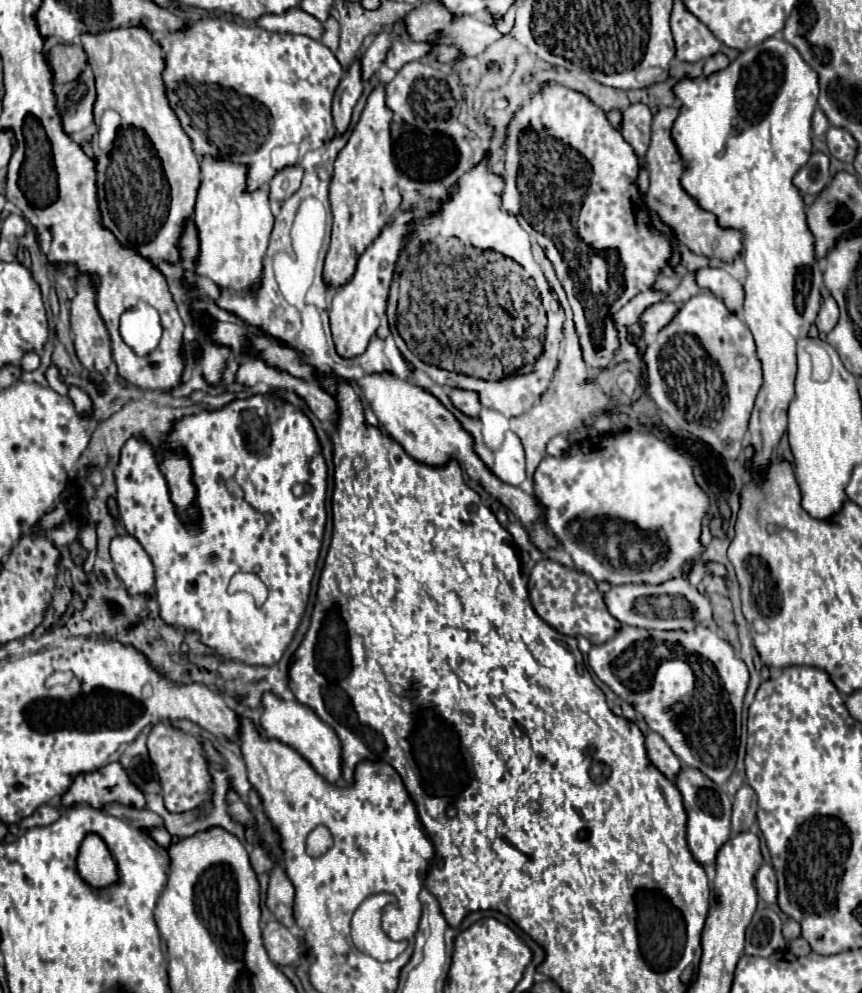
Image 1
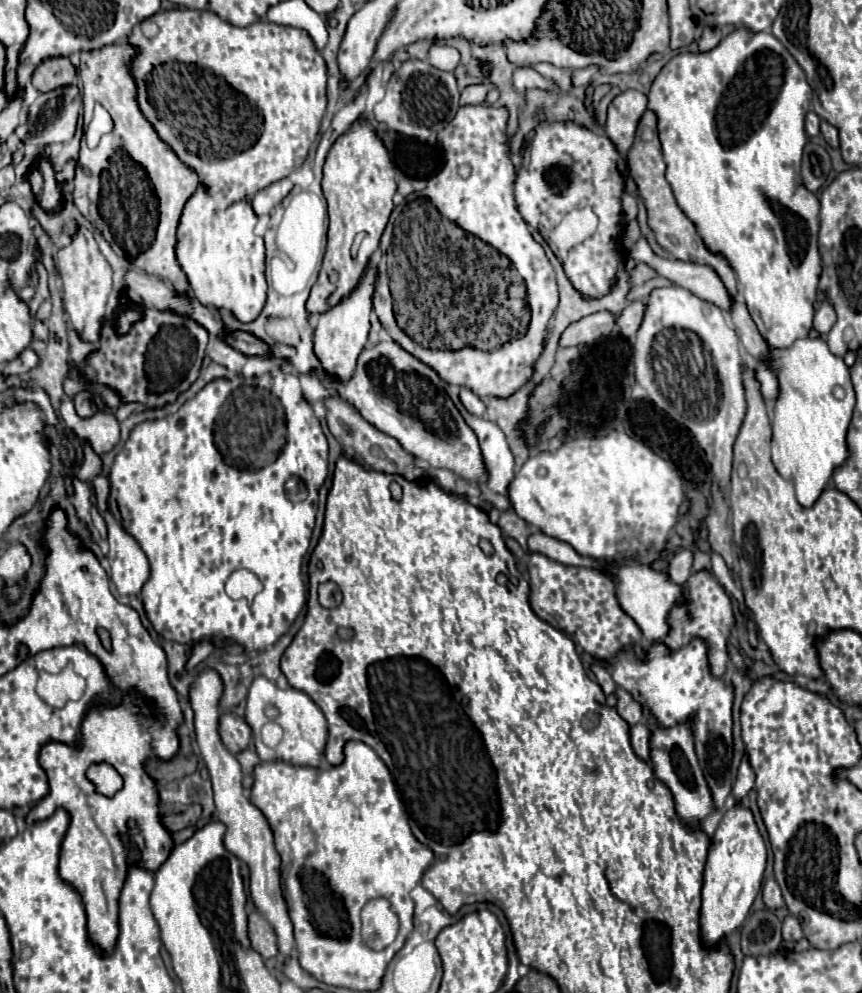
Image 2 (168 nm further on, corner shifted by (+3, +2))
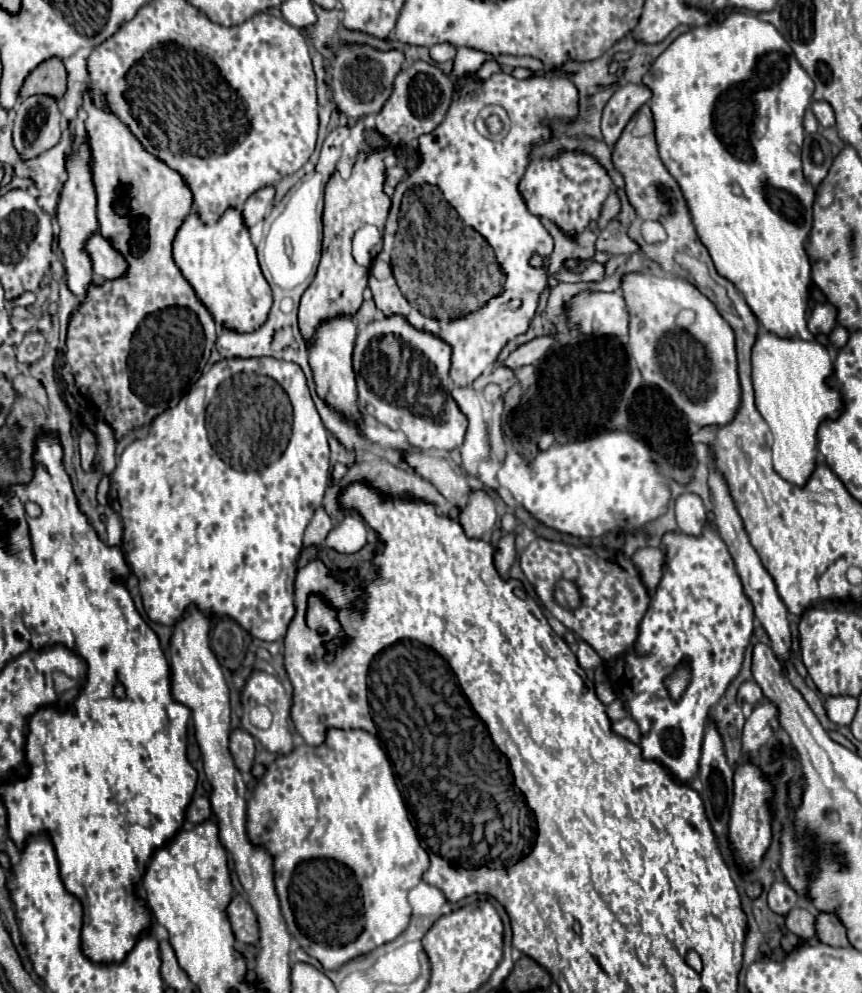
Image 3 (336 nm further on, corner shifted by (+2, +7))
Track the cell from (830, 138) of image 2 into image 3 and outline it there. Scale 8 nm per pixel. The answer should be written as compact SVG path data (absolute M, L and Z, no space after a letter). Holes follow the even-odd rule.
M813 101L811 111L815 113L817 121L819 121L823 127L835 127L835 115L833 115L831 105L827 105L827 101Z

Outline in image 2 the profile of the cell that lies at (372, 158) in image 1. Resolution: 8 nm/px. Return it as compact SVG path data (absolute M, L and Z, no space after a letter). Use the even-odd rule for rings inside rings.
M362 118L362 122L354 122L354 126L330 148L322 178L322 192L326 198L329 219L326 254L318 280L312 286L310 298L306 302L310 314L330 310L358 284L394 210L392 198L397 190L394 176L394 164L388 156L388 150L378 138L376 128L366 118ZM358 232L366 232L366 238L358 256L352 258L350 248Z

